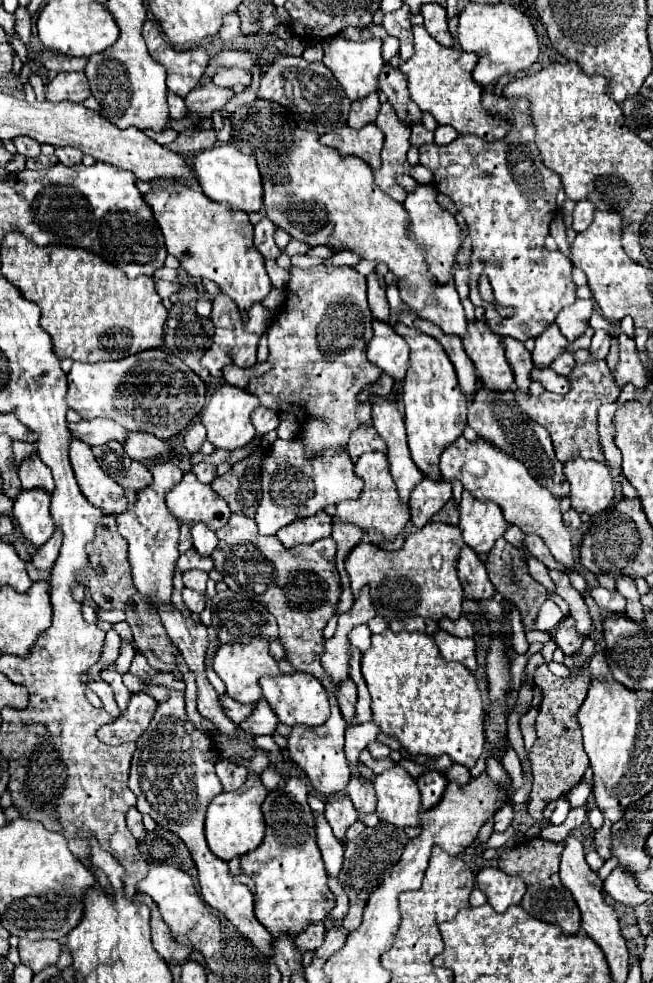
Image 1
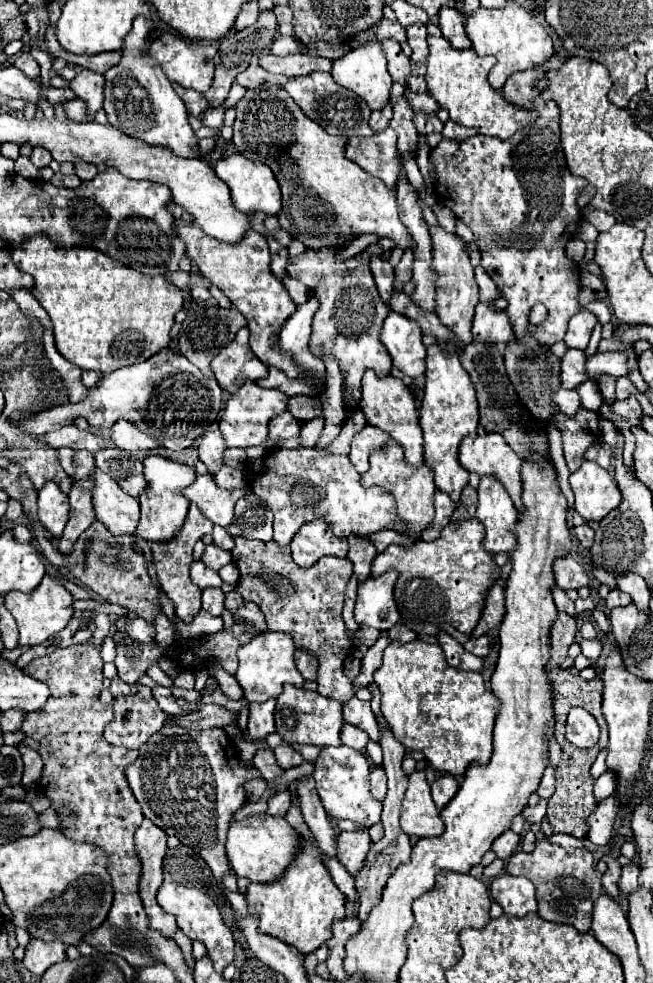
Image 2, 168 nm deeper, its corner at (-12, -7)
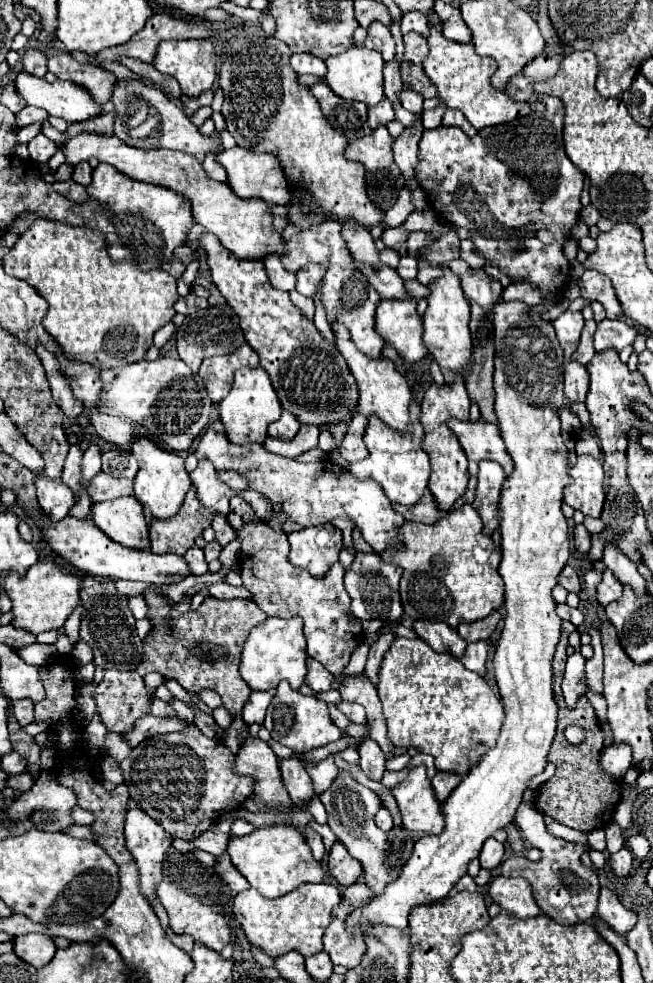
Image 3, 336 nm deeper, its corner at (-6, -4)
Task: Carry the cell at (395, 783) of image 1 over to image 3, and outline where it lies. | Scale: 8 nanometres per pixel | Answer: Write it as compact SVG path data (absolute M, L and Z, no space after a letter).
M417 766L397 786L389 788L403 816L403 828L421 834L441 834L445 828L445 816L439 800L435 798L431 780L425 766Z

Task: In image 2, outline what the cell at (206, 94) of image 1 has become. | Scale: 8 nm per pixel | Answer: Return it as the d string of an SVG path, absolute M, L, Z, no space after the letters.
M173 83L173 87L175 87L175 91L179 93L179 97L185 99L185 107L187 107L187 111L189 111L191 115L201 117L201 115L211 107L209 101L203 99L201 93L197 93L197 91L189 91L189 89L183 89L183 87L179 87L179 85L175 85L175 83Z

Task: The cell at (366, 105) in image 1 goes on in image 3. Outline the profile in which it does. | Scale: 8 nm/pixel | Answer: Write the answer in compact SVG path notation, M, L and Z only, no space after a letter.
M383 98L379 104L369 108L369 126L371 126L371 130L375 130L379 124L387 124L391 120L395 120L395 110L393 110L393 106L387 98Z

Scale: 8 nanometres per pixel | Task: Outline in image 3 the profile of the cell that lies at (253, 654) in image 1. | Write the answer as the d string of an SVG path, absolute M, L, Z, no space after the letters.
M299 616L283 620L283 618L267 618L263 624L255 626L249 634L249 640L243 646L241 654L241 678L251 686L251 690L271 690L277 688L281 680L287 680L293 690L305 680L307 668L307 648L303 638L303 620Z

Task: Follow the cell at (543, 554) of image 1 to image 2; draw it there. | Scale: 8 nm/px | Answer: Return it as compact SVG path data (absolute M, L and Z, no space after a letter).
M571 555L555 559L553 573L555 573L555 583L563 589L579 589L589 583L587 573Z

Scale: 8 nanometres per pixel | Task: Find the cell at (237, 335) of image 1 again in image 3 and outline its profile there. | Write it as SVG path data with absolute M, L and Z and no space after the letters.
M243 344L241 350L227 356L211 356L201 364L197 374L203 378L203 384L213 404L219 404L229 394L229 388L233 384L233 372L243 366L259 366L259 356L249 348L249 344Z

